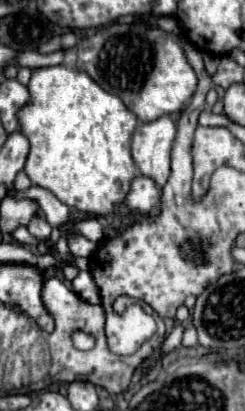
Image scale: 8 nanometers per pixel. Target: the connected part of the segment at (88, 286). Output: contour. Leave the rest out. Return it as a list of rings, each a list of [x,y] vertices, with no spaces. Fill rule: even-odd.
[[[80,271],[80,275],[72,281],[72,289],[88,303],[94,303],[94,305],[100,305],[102,299],[100,299],[100,291],[98,291],[98,285],[94,283],[94,277],[90,271]]]

